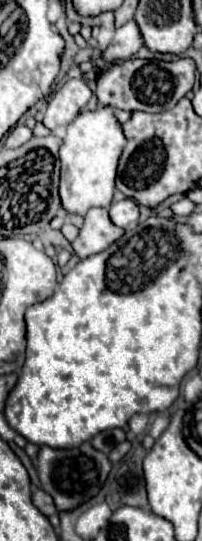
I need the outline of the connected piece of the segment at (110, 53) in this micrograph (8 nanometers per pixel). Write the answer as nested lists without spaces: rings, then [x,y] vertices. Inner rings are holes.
[[[129,21],[127,25],[119,27],[115,31],[111,45],[103,51],[103,59],[107,63],[107,69],[117,61],[131,59],[139,51],[141,45],[143,45],[143,39],[141,39],[141,33],[139,33],[139,27],[135,21]]]

